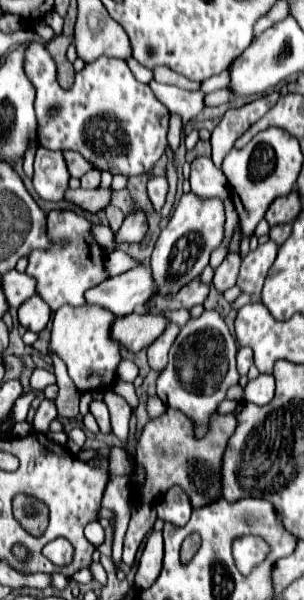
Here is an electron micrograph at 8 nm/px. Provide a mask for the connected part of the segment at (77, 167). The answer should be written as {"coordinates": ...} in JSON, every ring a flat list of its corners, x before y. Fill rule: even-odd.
{"coordinates":[[64,151,64,159,66,159,68,171,70,171,72,177,80,179,88,171,92,171,92,165,84,157,80,157,80,153,76,153,76,151]]}

